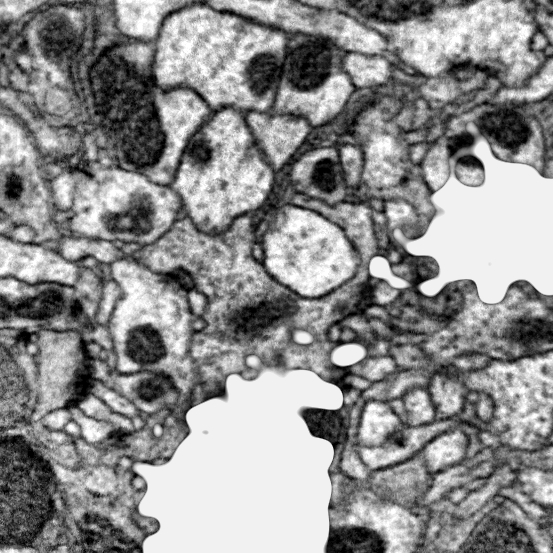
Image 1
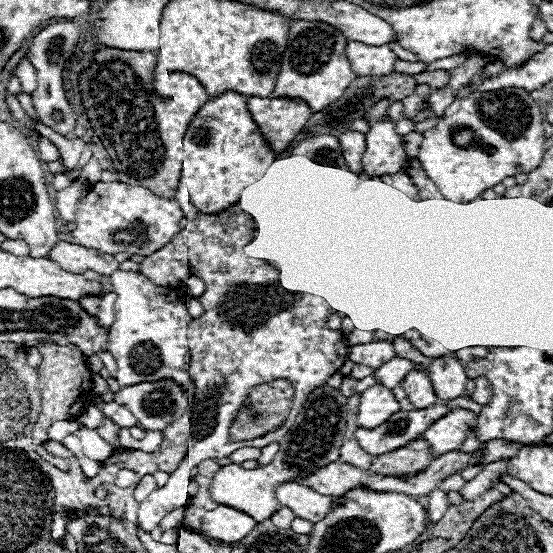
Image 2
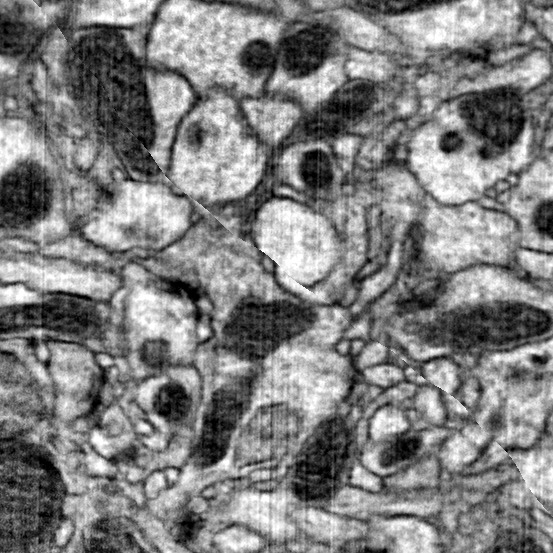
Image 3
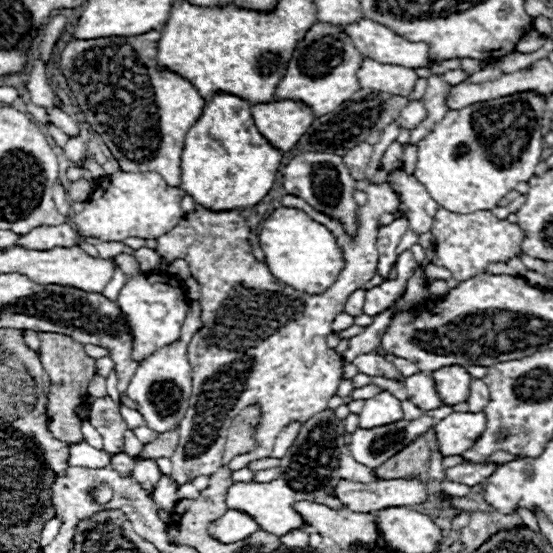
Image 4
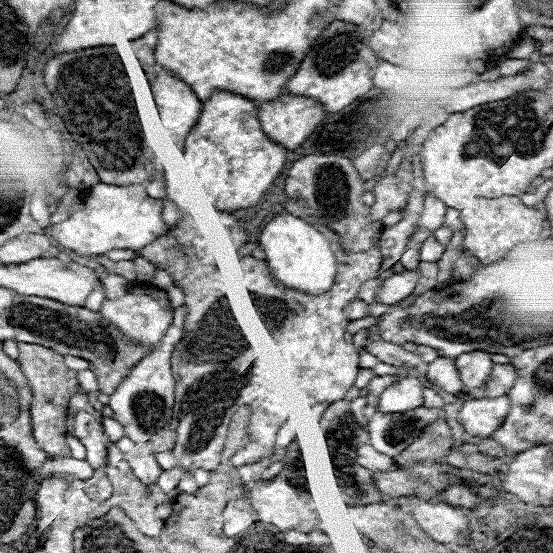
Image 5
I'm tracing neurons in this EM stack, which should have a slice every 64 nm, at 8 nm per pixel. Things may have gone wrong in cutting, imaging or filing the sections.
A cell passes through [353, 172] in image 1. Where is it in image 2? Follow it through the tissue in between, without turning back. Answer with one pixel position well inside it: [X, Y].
[353, 144]

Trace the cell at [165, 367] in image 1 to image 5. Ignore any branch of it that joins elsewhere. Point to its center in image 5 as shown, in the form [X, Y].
[144, 315]

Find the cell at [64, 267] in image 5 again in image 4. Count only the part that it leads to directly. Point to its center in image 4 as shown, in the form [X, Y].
[73, 268]

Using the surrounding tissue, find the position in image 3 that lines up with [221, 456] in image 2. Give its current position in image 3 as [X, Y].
[230, 478]

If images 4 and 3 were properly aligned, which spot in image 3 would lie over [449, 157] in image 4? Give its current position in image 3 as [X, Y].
[440, 148]

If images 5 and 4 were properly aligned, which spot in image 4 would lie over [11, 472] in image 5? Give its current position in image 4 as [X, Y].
[28, 461]

